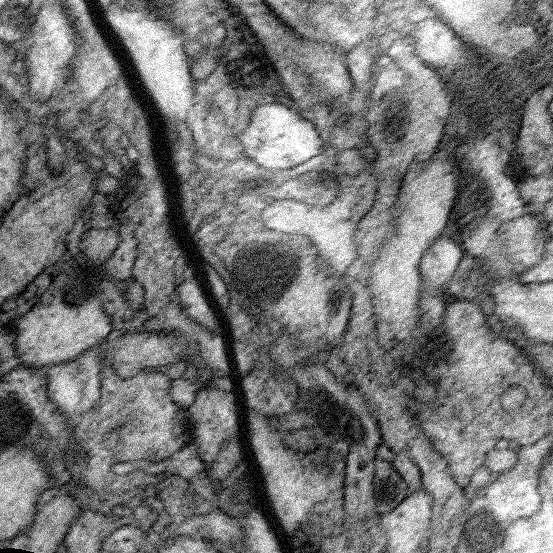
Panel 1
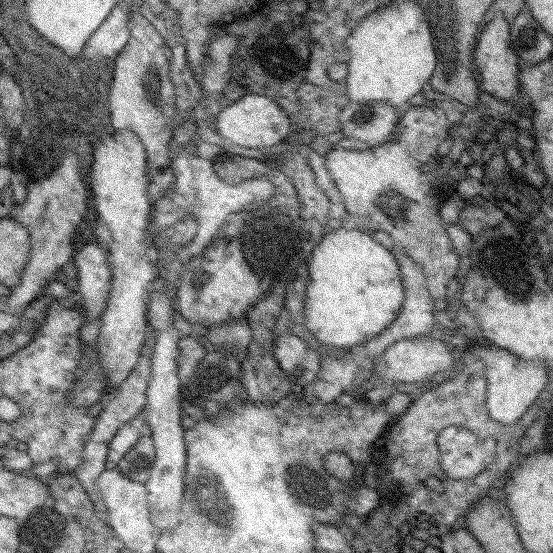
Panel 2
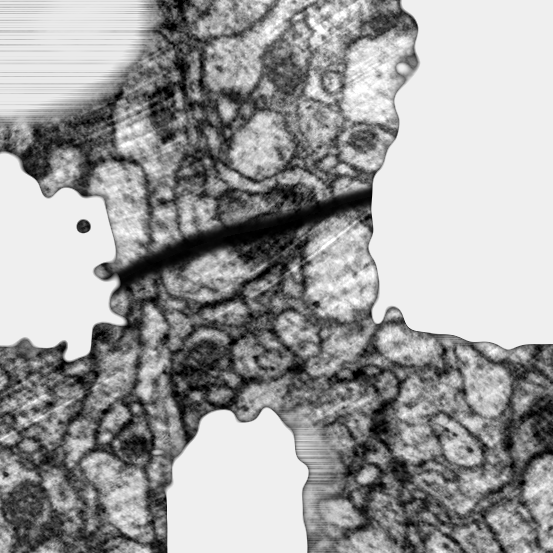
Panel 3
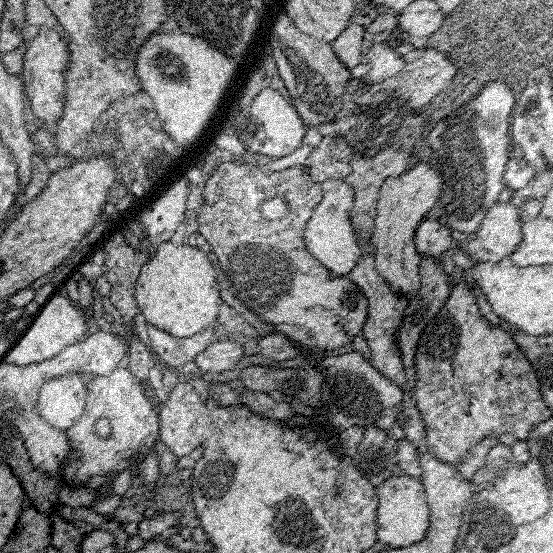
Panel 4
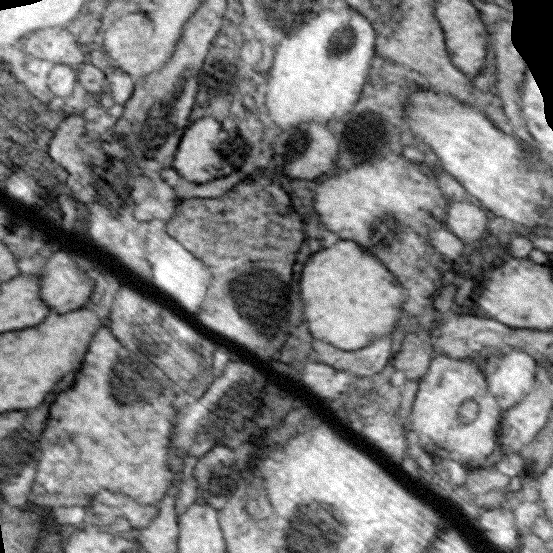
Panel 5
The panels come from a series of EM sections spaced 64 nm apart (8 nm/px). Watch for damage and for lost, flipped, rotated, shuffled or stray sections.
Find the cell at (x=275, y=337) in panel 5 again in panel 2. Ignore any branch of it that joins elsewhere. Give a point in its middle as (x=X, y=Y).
(x=250, y=251)

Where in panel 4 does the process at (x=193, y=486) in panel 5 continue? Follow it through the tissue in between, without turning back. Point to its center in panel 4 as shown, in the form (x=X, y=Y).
(x=406, y=459)

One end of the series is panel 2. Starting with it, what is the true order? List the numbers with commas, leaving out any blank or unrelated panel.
2, 3, 1, 4, 5

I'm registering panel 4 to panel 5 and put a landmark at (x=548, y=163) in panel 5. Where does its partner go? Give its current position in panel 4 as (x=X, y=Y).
(x=0, y=232)

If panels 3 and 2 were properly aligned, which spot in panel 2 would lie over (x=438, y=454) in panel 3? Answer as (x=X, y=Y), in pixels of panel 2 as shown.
(x=438, y=468)

